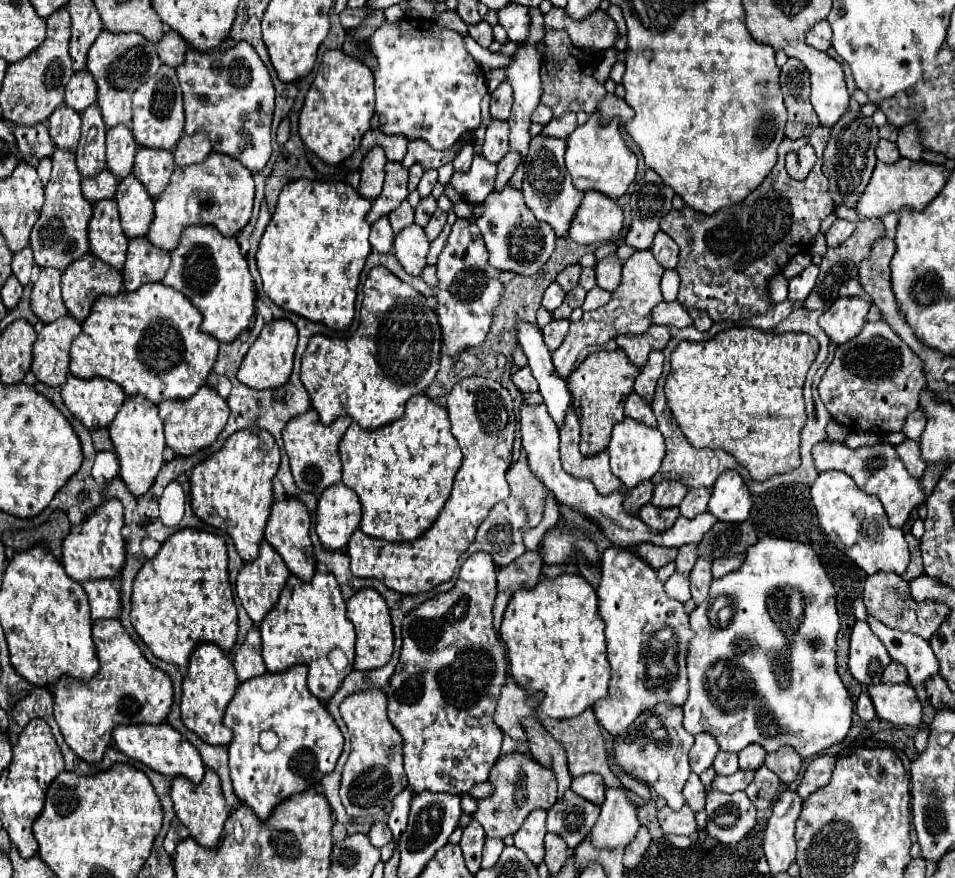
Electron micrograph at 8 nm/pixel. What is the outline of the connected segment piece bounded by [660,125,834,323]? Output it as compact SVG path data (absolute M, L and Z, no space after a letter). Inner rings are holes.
M818 125L808 137L796 141L784 137L772 173L740 205L724 207L712 215L704 215L684 205L662 217L660 229L680 247L680 263L676 269L680 275L680 305L686 309L704 309L716 323L750 319L770 307L768 281L772 275L778 275L794 255L810 249L822 219L834 211L828 179L822 173L822 153L826 149L828 133L828 127ZM804 145L816 149L818 161L804 181L796 181L786 173L784 159L788 151Z

